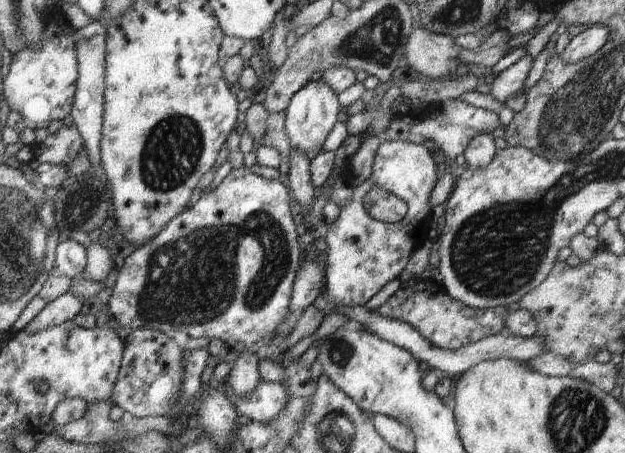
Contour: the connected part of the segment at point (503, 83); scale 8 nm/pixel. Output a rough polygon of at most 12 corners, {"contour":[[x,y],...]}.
{"contour":[[525,56],[491,77],[490,94],[505,104],[523,88],[533,60]]}

